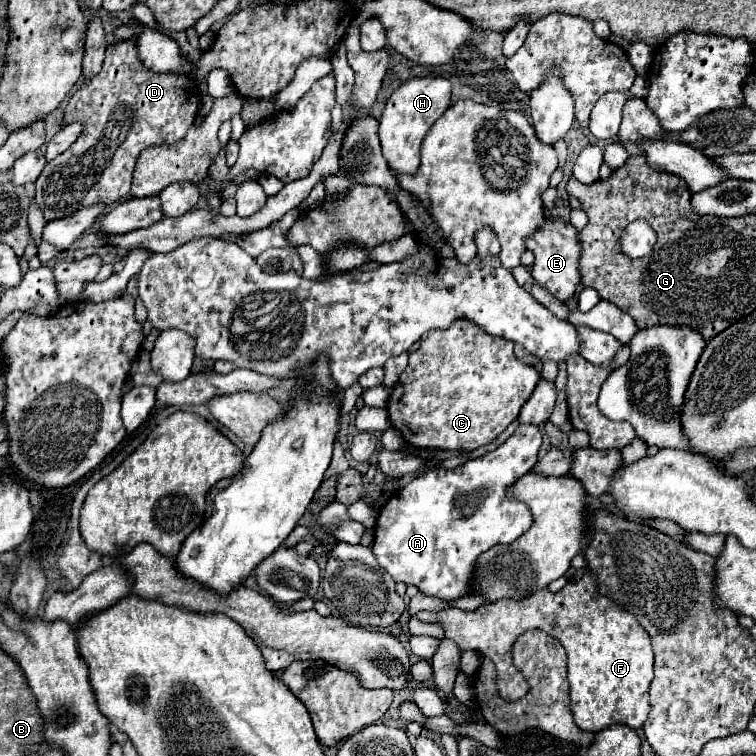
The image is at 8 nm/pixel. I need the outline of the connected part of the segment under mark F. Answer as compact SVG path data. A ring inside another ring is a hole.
M586 572L578 582L568 582L556 594L548 588L540 588L536 594L530 594L520 602L500 600L484 604L474 612L458 608L418 612L416 618L420 622L440 624L446 638L454 640L464 652L474 650L492 658L496 666L496 688L506 702L520 700L528 692L522 672L518 672L510 660L514 640L526 630L540 628L554 636L566 650L572 714L580 730L600 732L610 724L626 724L638 730L648 718L648 688L654 678L650 638L628 610L622 610L616 602L598 592L594 572Z

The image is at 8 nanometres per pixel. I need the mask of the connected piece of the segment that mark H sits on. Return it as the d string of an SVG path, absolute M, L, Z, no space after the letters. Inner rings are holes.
M412 78L402 84L386 102L384 114L380 118L380 144L388 166L400 174L416 174L420 166L420 144L430 130L430 126L448 110L450 106L450 82L446 78Z

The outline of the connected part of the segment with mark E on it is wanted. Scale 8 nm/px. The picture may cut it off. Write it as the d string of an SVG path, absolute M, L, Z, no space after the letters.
M546 210L544 214L544 224L536 234L530 234L526 238L526 248L534 254L534 264L532 264L532 276L534 280L544 286L552 296L558 300L566 300L574 296L578 284L580 284L580 236L578 230L570 224L568 218L560 218Z

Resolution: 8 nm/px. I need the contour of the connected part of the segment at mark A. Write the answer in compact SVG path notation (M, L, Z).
M520 424L503 444L480 458L468 460L452 470L432 470L402 490L394 492L392 498L382 506L376 528L372 552L376 562L396 580L404 584L414 584L422 594L440 600L458 600L468 594L468 582L472 580L476 558L496 544L510 544L520 538L532 526L532 514L524 502L510 498L508 488L534 468L542 444L542 434L538 426Z

